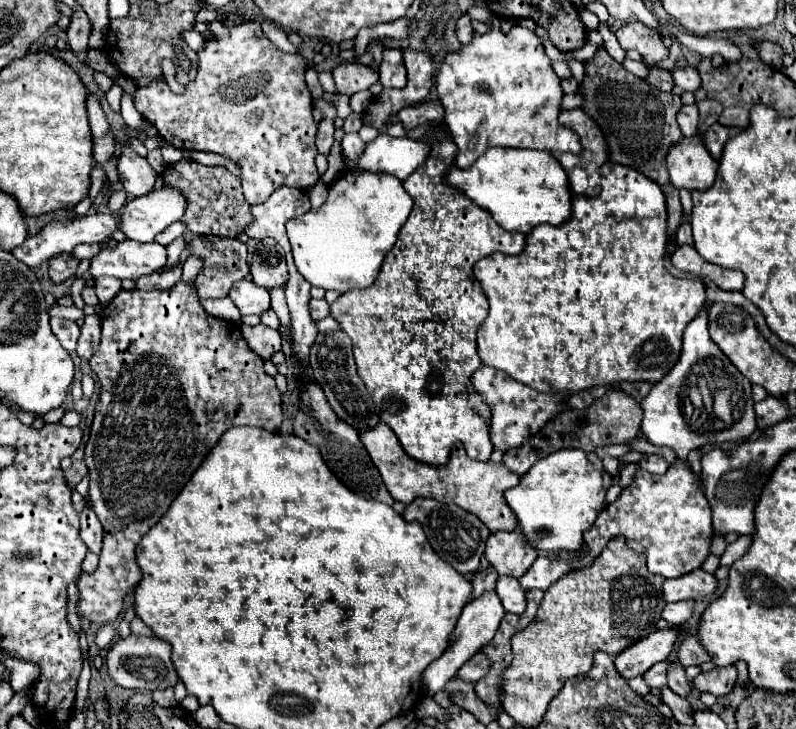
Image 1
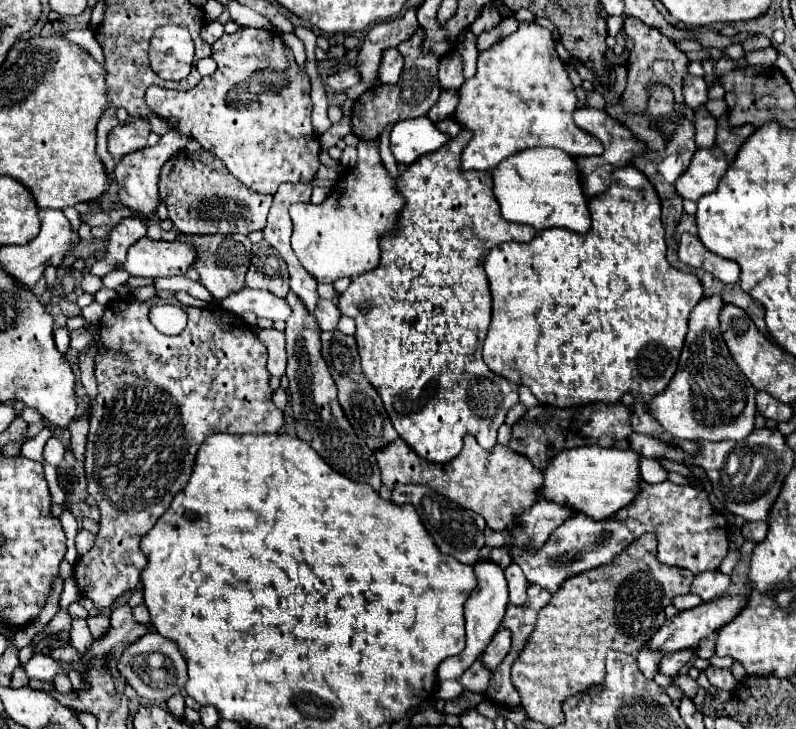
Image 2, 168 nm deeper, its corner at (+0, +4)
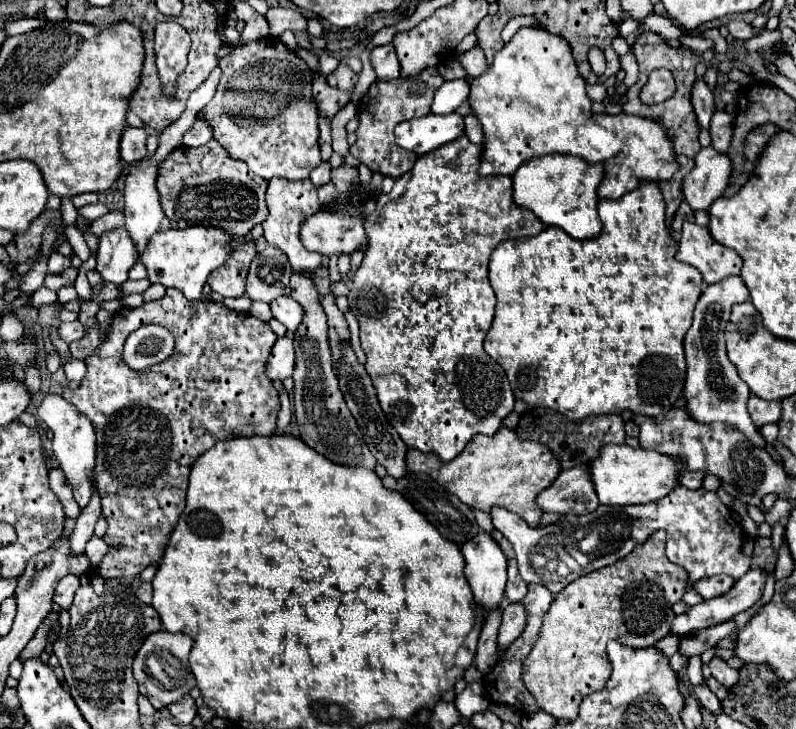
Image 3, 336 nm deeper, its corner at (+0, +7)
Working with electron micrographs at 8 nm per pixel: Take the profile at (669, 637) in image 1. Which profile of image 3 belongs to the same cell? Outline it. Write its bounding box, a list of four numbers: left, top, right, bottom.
[671,570,765,638]

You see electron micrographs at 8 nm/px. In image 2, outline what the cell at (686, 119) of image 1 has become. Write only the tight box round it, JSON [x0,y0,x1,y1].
[695,107,717,147]

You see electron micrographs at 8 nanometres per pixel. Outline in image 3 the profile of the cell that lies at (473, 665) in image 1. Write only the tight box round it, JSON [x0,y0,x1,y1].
[497,604,527,648]

